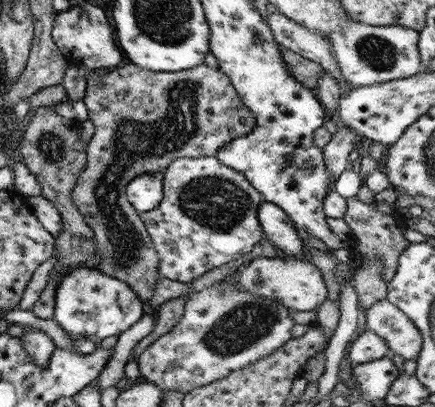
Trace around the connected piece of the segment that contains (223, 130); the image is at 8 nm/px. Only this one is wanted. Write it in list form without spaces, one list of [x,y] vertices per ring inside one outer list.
[[[132,64],[109,71],[86,72],[85,93],[81,100],[87,108],[87,120],[94,125],[94,133],[84,148],[86,166],[74,183],[71,201],[93,232],[95,255],[100,261],[95,268],[106,276],[125,282],[141,302],[147,304],[159,278],[158,254],[139,213],[126,202],[125,186],[139,174],[163,171],[177,158],[215,156],[224,143],[252,132],[256,121],[242,104],[227,76],[206,64],[176,72],[152,72]]]

